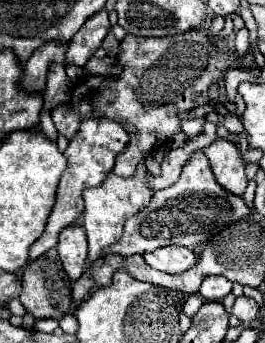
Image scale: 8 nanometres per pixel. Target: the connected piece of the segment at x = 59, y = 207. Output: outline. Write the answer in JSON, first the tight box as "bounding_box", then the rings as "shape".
{"bounding_box":[29,119,129,261],"shape":[[[83,119],[79,131],[69,139],[69,145],[65,149],[65,157],[67,157],[67,169],[61,175],[59,181],[59,189],[57,189],[57,203],[49,215],[45,233],[31,245],[29,249],[29,261],[39,259],[45,251],[49,251],[51,247],[57,245],[57,237],[59,233],[69,227],[75,225],[75,221],[79,219],[79,215],[83,213],[83,191],[87,187],[97,187],[103,183],[105,173],[109,173],[115,165],[115,159],[119,153],[123,153],[129,145],[129,135],[123,131],[123,127],[117,121],[109,121],[109,119]]]}

